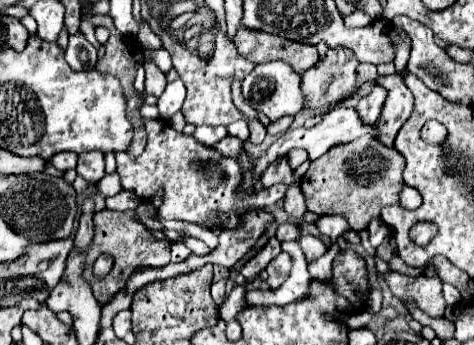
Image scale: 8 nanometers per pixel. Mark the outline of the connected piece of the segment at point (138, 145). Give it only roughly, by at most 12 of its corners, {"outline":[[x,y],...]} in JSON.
{"outline":[[116,28],[110,30],[106,56],[96,70],[122,82],[134,140],[128,154],[146,146],[134,88],[136,70],[144,64],[142,46]]}

